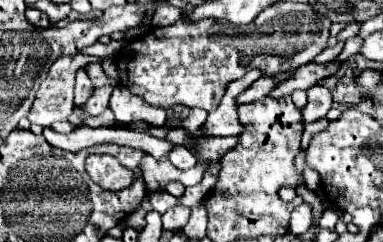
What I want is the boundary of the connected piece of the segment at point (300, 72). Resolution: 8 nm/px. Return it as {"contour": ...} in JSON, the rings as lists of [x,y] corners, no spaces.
{"contour":[[[328,61],[328,63],[306,63],[302,67],[298,67],[294,71],[294,75],[282,83],[278,83],[272,91],[270,97],[288,97],[298,89],[310,89],[314,87],[318,81],[336,75],[336,71],[340,69],[342,61]]]}

